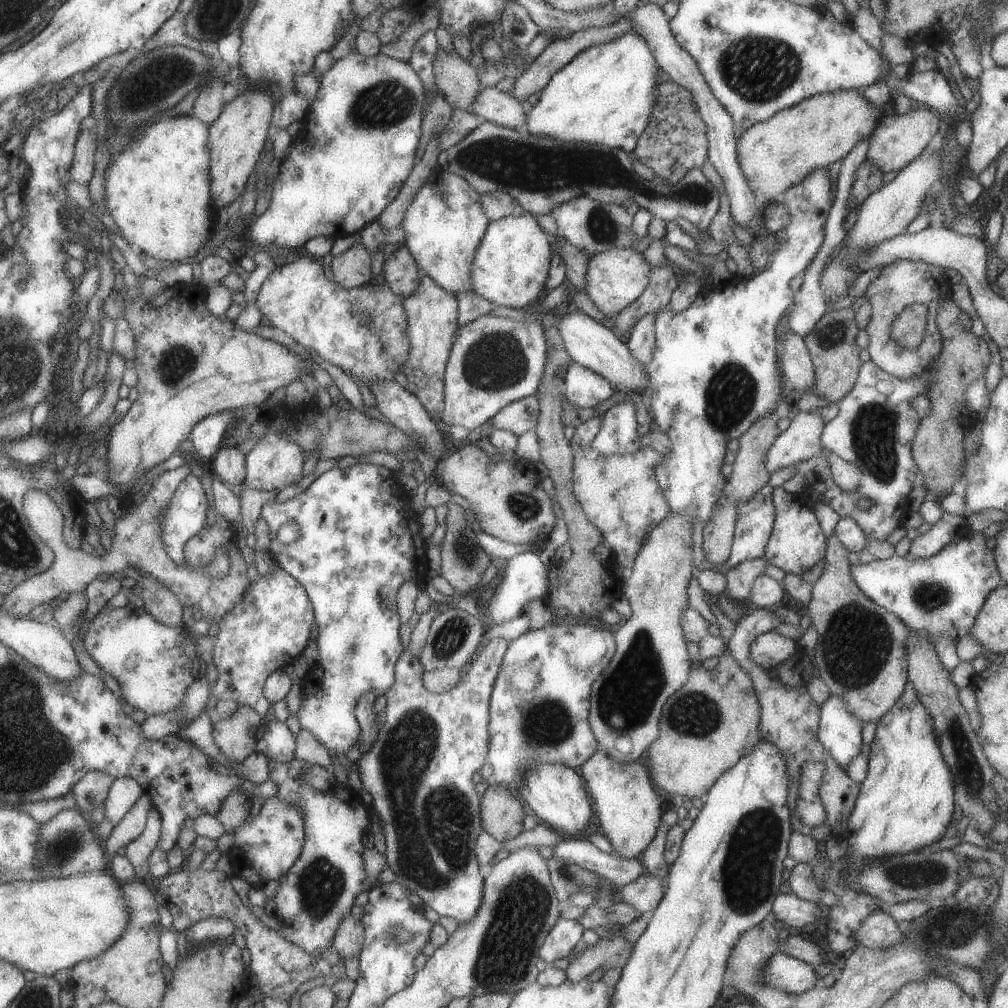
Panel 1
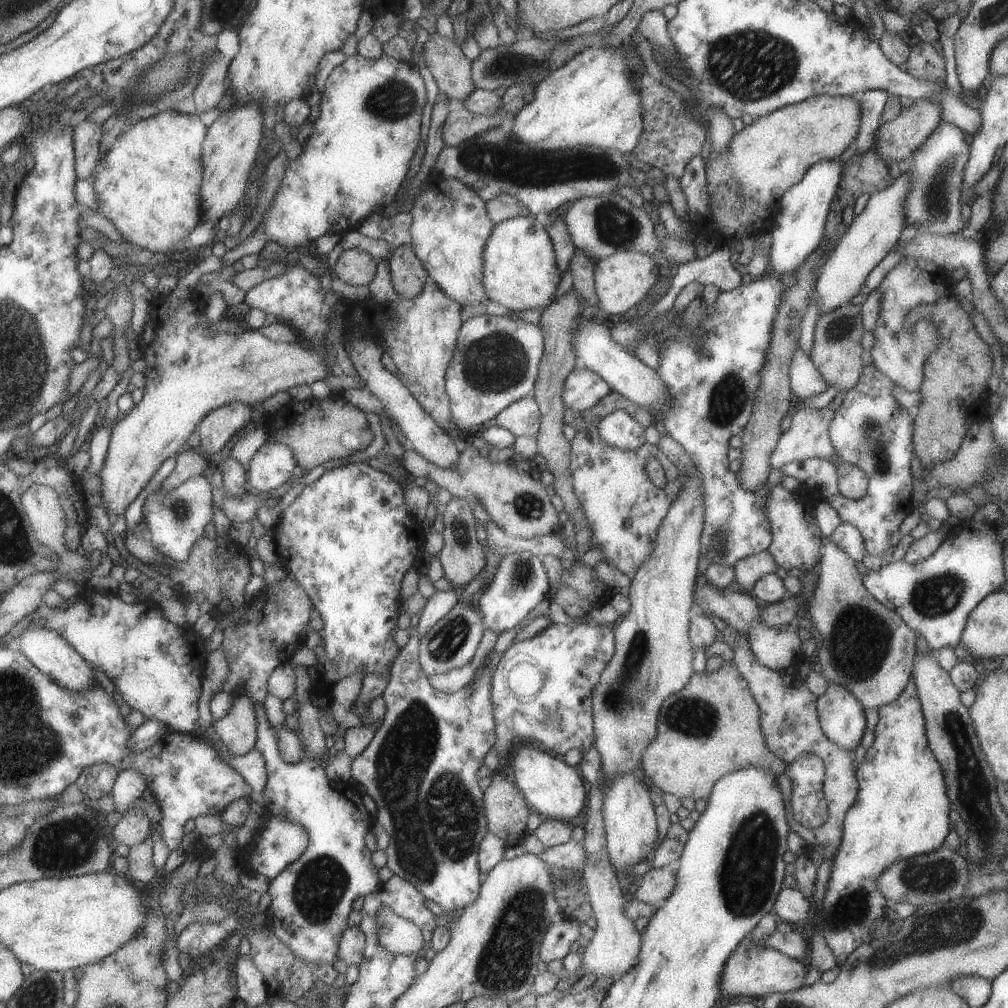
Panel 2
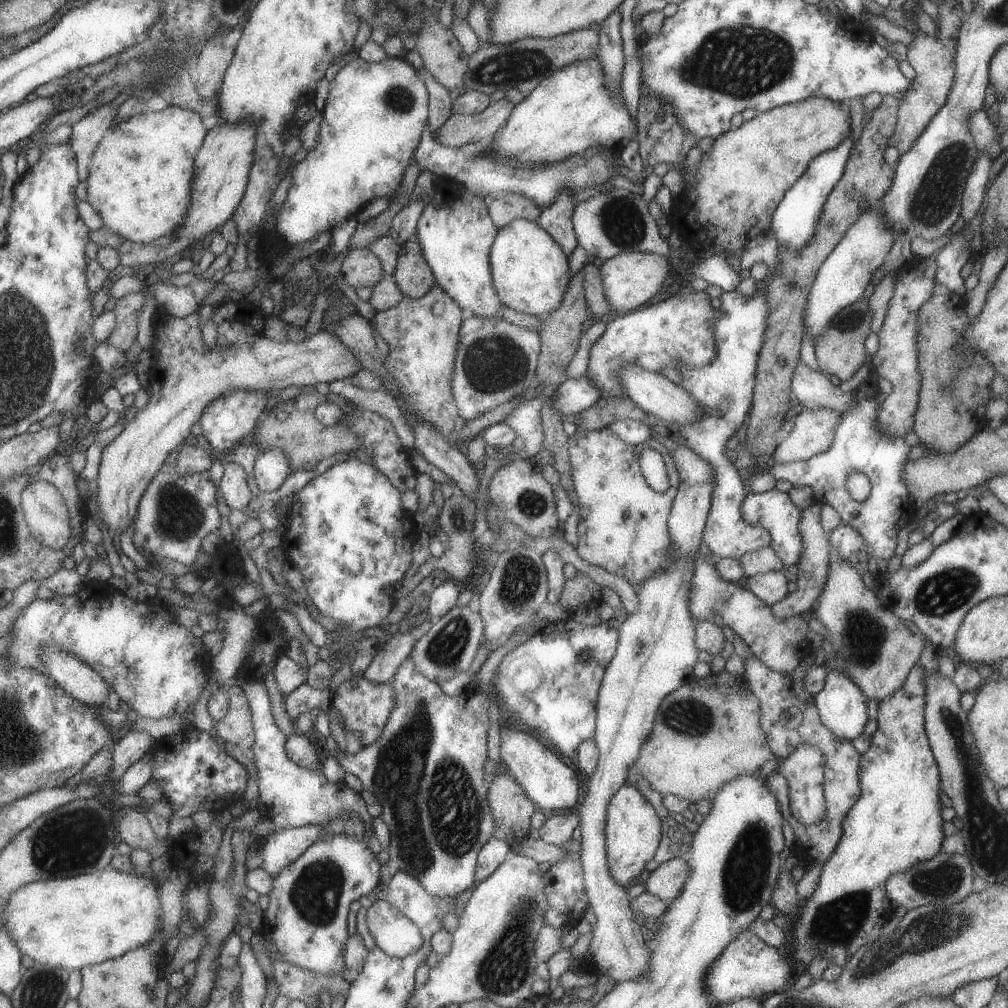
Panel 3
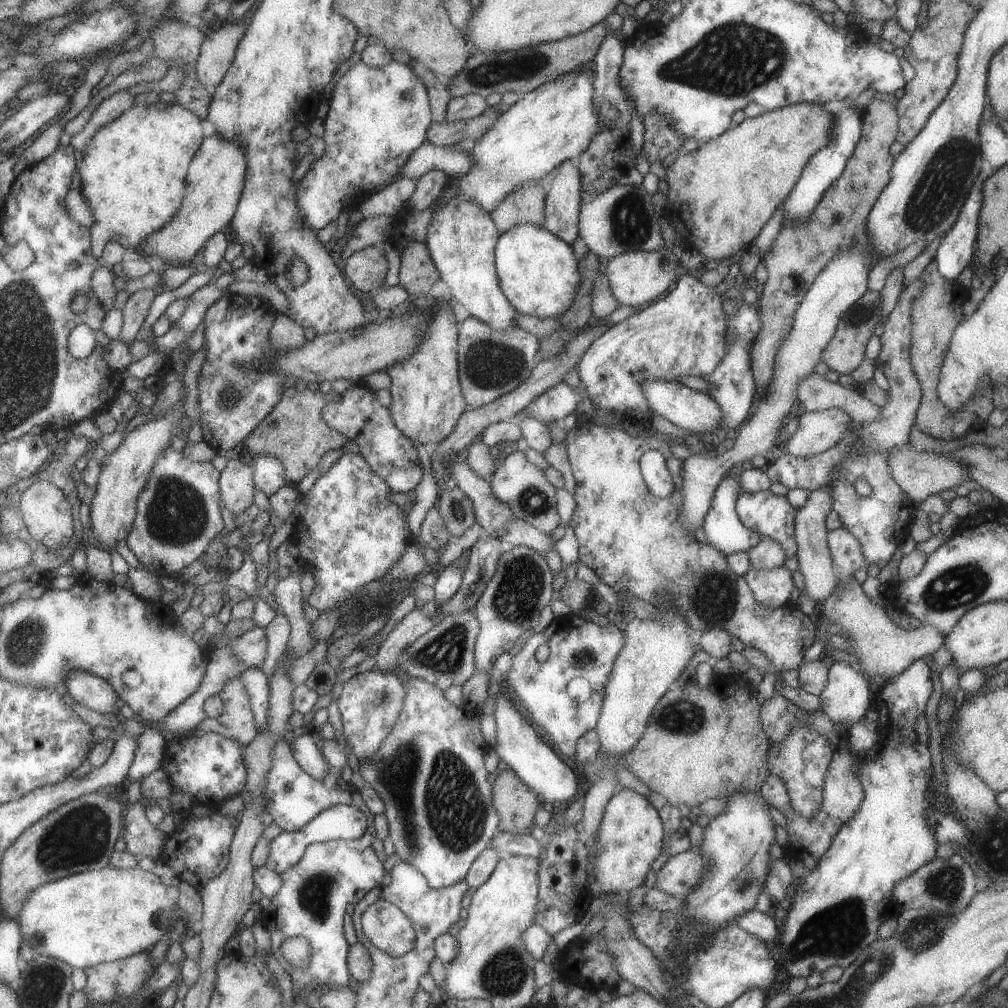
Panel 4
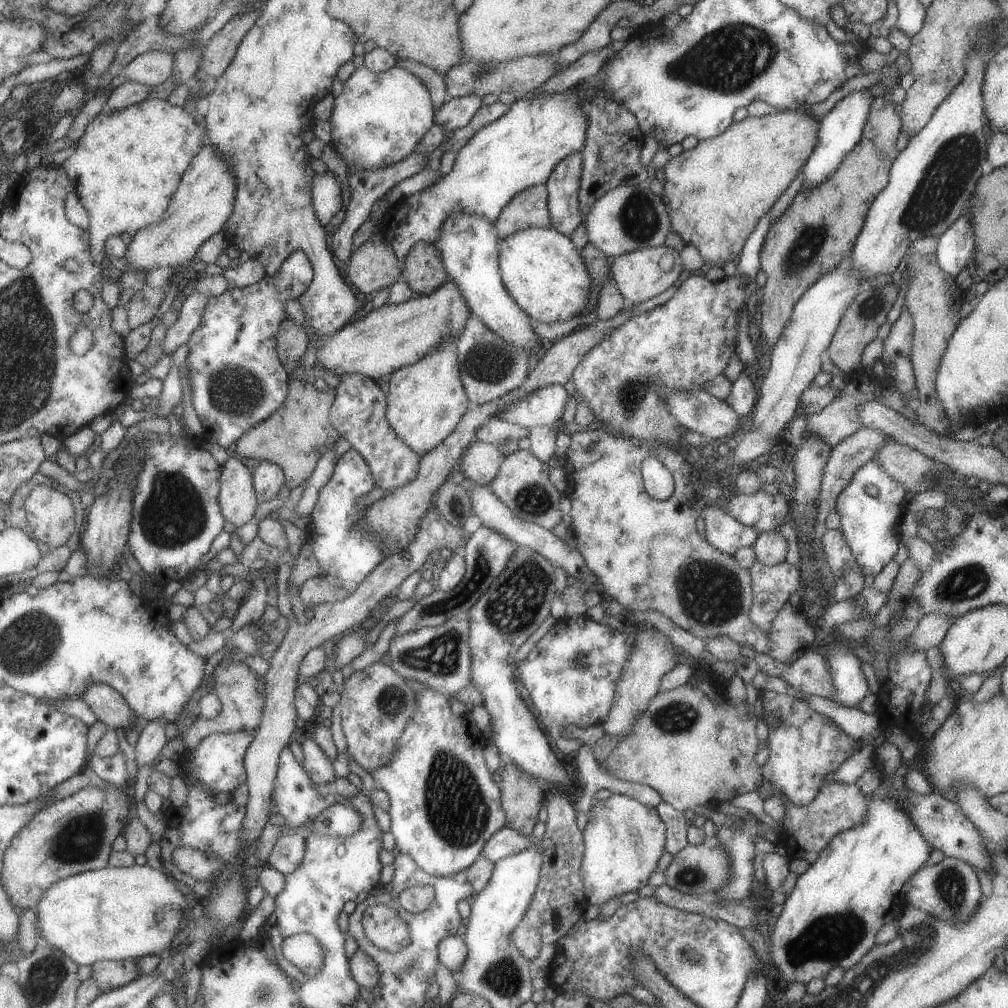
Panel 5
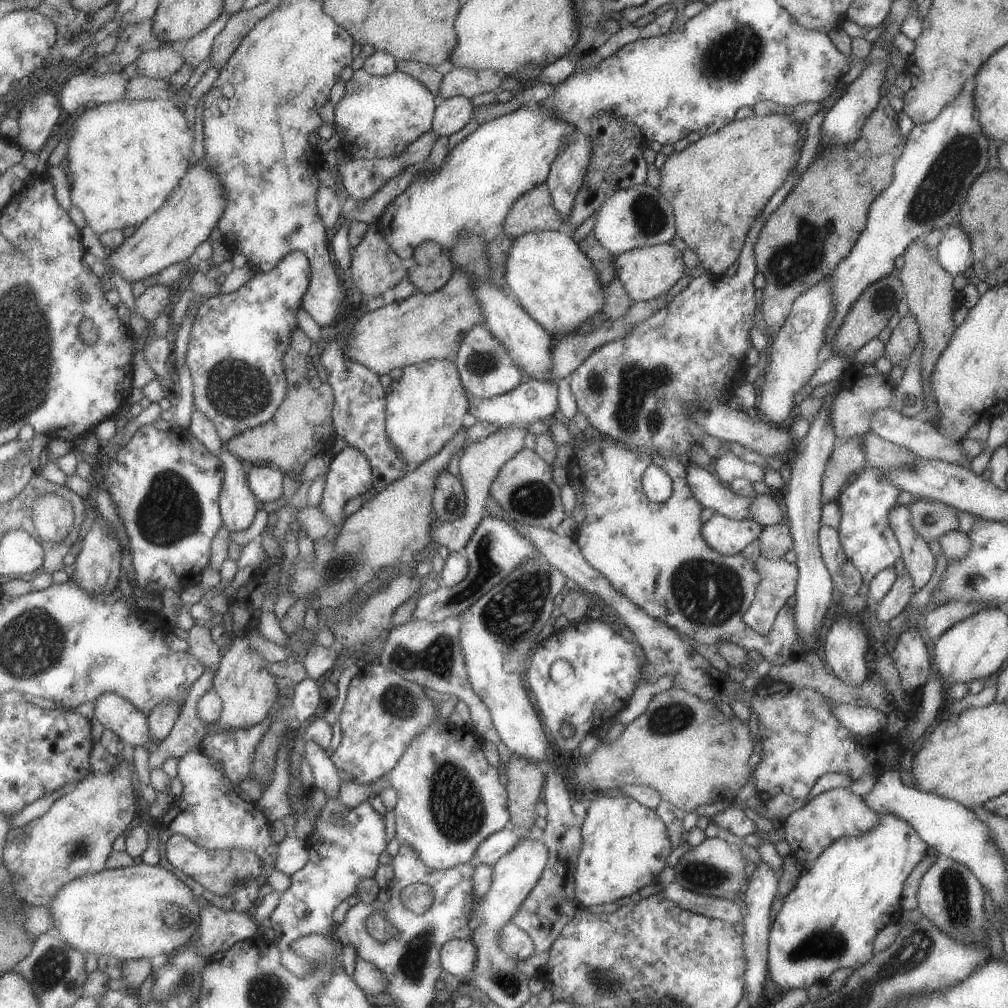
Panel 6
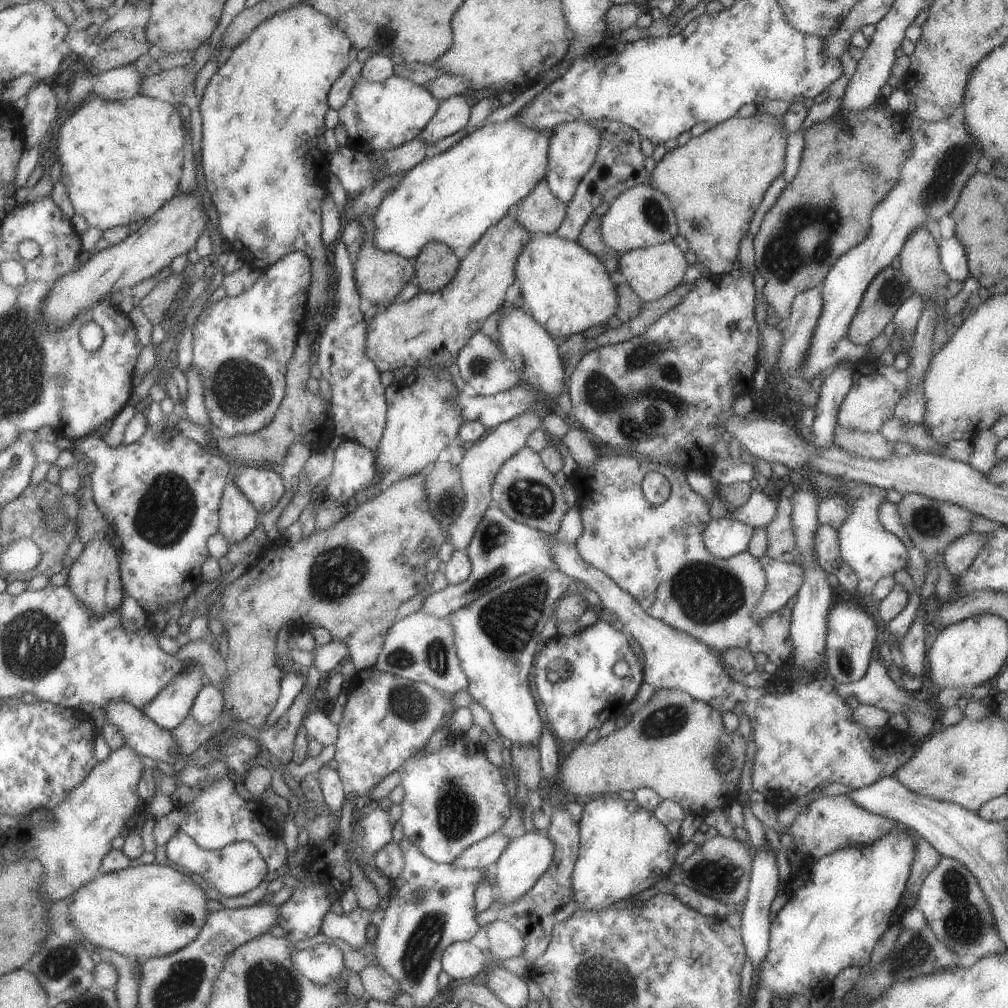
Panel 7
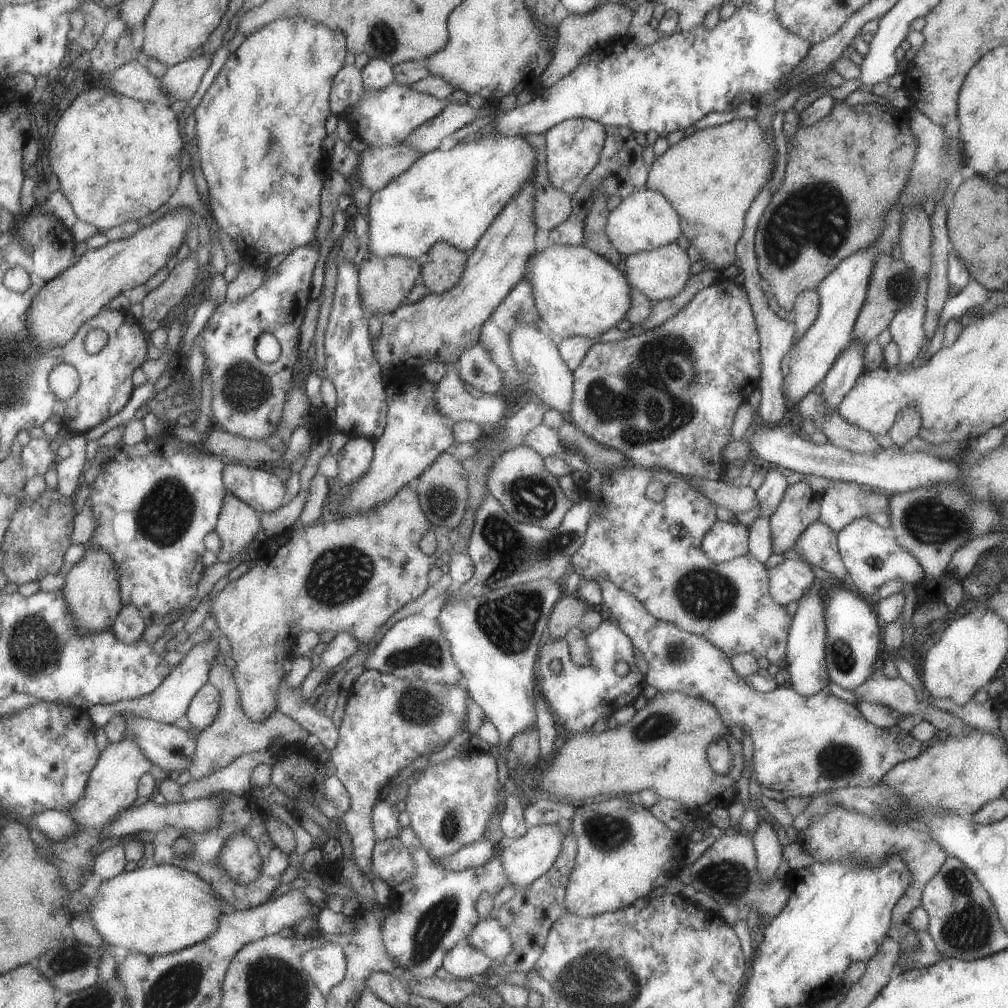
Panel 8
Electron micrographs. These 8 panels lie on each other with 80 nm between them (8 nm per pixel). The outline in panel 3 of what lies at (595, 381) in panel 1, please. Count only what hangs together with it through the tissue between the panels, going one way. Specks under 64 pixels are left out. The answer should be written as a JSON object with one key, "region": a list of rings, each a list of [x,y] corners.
{"region":[[[586,376],[567,379],[554,390],[552,407],[565,419],[589,408],[600,397],[600,390]]]}

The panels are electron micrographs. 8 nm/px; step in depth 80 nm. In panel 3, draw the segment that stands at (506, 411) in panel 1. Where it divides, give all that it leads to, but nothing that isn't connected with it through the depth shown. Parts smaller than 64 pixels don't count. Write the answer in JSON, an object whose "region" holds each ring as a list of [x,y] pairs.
{"region":[[[537,397],[523,401],[504,420],[524,440],[522,454],[525,456],[537,456],[543,450],[544,434],[540,421],[541,404],[542,402]]]}

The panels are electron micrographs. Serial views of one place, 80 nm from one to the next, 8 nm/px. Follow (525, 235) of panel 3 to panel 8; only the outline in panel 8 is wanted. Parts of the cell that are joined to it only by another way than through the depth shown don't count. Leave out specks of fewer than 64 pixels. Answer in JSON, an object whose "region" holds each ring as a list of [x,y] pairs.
{"region":[[[551,242],[543,250],[536,249],[527,258],[523,276],[527,284],[531,284],[531,296],[541,327],[561,338],[585,336],[595,340],[625,319],[625,312],[631,306],[631,286],[622,268],[581,245],[565,247]]]}

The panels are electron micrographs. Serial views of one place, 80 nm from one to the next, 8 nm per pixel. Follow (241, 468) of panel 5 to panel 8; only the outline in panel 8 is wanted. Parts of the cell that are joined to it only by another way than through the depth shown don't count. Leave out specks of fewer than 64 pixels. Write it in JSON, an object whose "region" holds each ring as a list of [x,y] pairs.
{"region":[[[237,496],[230,498],[226,506],[221,506],[214,532],[221,540],[218,562],[226,563],[241,554],[261,530],[259,515]]]}

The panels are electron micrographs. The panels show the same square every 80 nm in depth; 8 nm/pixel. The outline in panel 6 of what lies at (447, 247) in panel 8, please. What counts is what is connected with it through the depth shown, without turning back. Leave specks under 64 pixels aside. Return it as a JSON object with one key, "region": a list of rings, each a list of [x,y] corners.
{"region":[[[426,241],[415,246],[406,278],[416,291],[428,294],[440,290],[453,271],[449,251],[439,244]]]}

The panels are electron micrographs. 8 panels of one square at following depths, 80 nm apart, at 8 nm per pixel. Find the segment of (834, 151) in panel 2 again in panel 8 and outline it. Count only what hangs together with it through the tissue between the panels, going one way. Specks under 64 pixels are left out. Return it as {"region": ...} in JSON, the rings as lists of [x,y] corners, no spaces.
{"region":[[[735,118],[721,125],[696,130],[677,144],[669,145],[647,166],[648,176],[644,187],[659,192],[671,204],[679,218],[680,233],[697,250],[706,266],[721,272],[735,262],[735,246],[744,230],[745,212],[769,177],[775,152],[772,139],[764,136],[755,119]]]}

